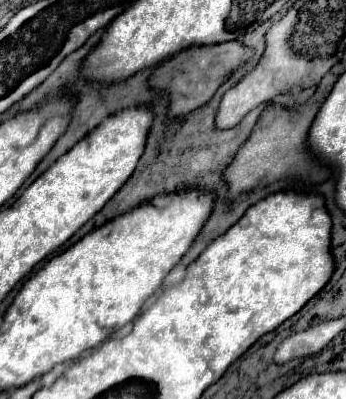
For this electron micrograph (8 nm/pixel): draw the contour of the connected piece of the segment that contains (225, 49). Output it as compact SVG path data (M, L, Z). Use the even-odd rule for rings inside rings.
M228 41L212 47L192 47L176 55L170 65L162 65L152 75L150 85L158 89L168 89L172 93L170 103L170 117L182 117L192 109L202 107L210 101L216 89L230 77L230 73L250 57L250 49L242 47L238 41Z

